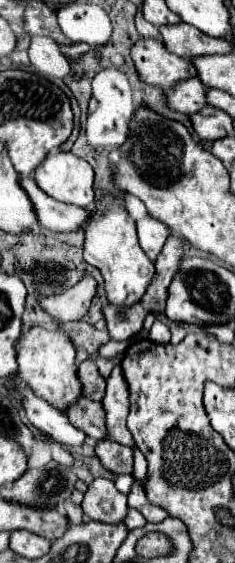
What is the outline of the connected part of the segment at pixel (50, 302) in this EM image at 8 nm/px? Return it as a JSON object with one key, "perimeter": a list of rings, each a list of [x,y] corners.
{"perimeter":[[[84,277],[78,285],[72,289],[60,293],[60,295],[40,295],[38,305],[58,323],[68,323],[68,321],[80,321],[88,309],[90,301],[96,295],[96,281],[94,277]]]}

